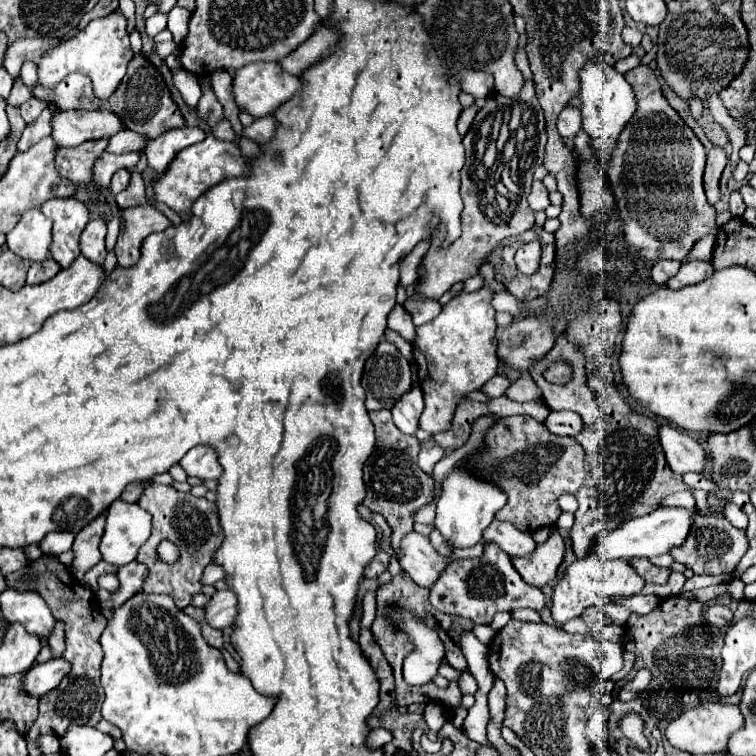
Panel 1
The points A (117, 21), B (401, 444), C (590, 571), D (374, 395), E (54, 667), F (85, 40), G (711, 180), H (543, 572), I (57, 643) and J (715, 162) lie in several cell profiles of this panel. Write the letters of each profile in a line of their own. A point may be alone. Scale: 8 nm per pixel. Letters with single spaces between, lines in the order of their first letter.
A F
B
C
D
E
G J
H
I

